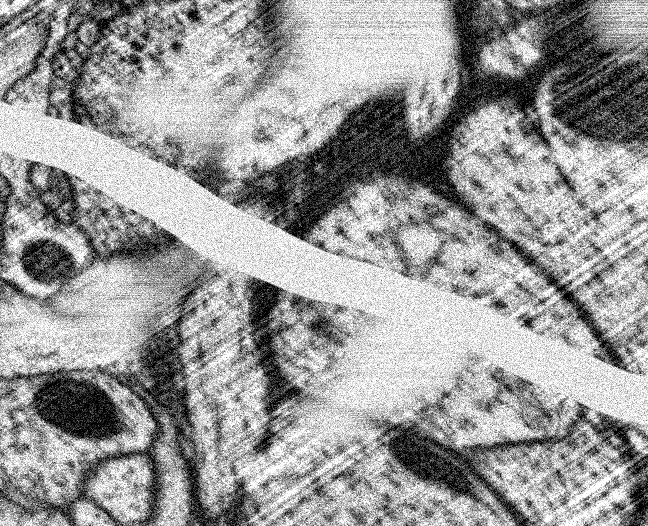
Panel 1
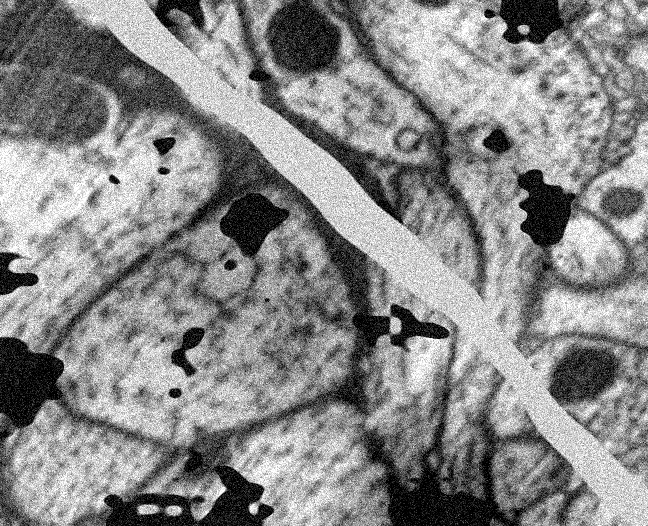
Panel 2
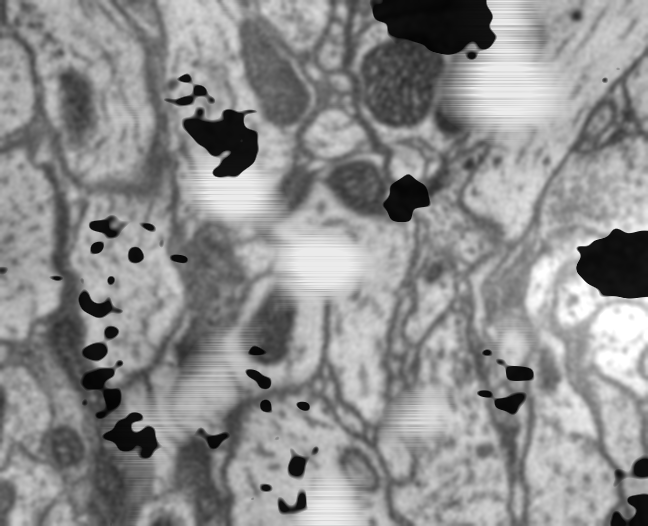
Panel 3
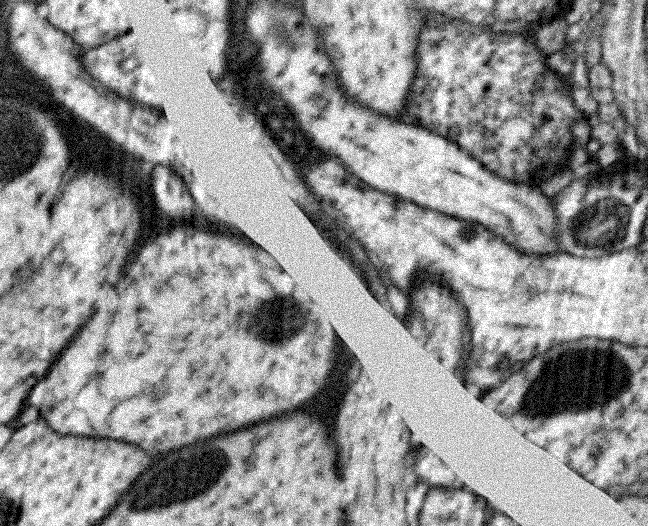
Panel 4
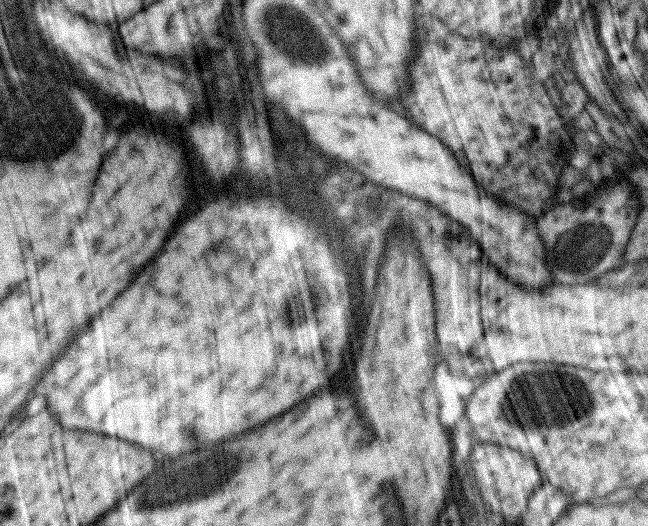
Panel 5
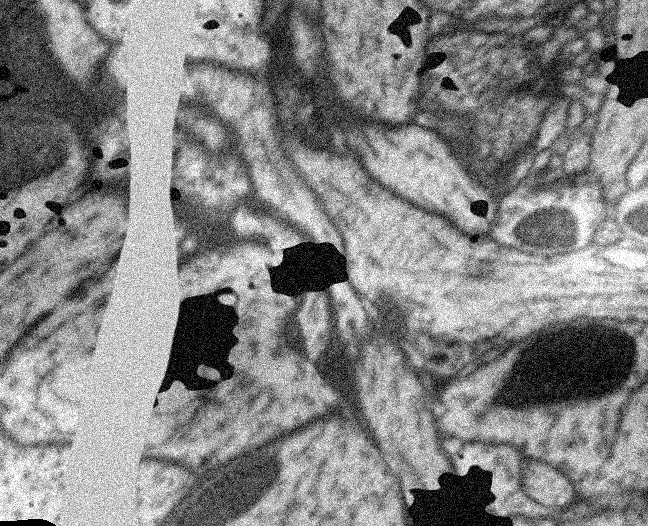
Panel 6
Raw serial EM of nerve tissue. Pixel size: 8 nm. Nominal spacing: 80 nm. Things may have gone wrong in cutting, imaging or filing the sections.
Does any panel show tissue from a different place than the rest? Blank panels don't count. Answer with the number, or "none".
3

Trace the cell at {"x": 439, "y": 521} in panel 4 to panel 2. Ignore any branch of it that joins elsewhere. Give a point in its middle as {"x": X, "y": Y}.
{"x": 522, "y": 472}

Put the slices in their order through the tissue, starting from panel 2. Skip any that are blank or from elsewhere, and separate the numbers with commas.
2, 1, 5, 4, 6

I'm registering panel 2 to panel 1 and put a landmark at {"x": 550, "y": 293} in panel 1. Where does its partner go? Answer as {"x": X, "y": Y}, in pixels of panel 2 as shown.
{"x": 97, "y": 307}

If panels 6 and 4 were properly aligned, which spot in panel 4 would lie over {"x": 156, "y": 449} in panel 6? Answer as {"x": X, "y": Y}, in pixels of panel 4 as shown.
{"x": 106, "y": 432}

